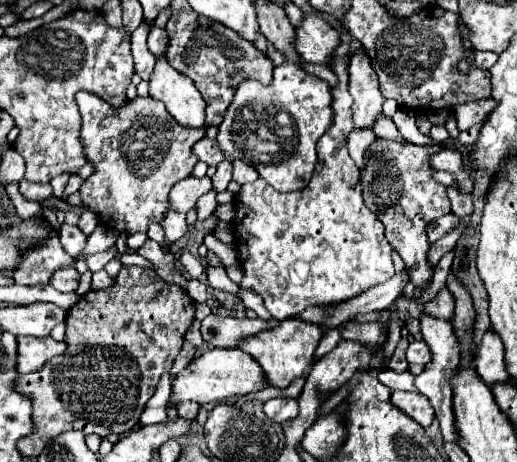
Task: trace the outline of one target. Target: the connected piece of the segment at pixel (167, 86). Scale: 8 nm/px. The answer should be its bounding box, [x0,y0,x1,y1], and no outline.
[150,58,206,128]

